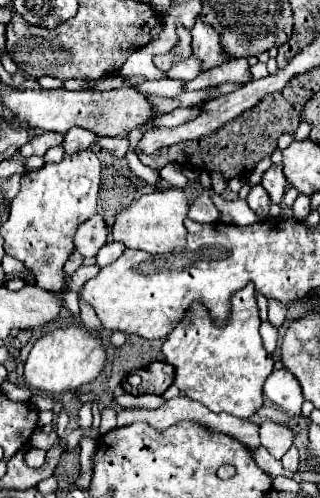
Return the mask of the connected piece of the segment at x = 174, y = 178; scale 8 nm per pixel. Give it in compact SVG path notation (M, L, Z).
M174 164L164 166L162 172L160 172L160 176L162 176L166 182L170 182L172 186L188 186L188 184L190 184L190 180L188 180L188 178L180 172L180 168L174 166Z

